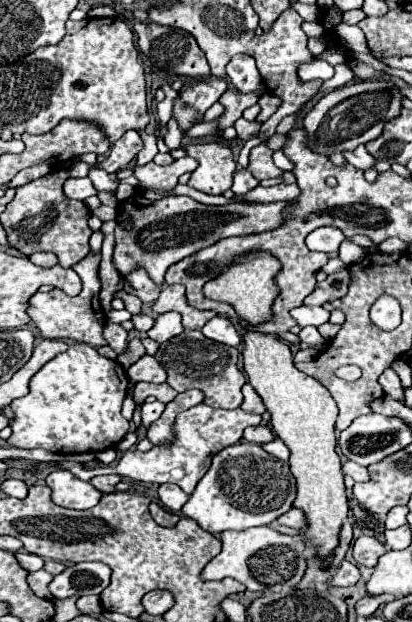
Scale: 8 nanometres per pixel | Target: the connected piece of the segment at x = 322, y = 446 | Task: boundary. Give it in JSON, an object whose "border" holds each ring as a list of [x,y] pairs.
{"border":[[[245,332],[243,342],[243,358],[249,384],[263,398],[267,412],[271,412],[273,432],[291,450],[291,474],[297,478],[297,498],[293,506],[303,508],[309,522],[303,538],[315,546],[317,556],[327,558],[339,544],[339,528],[349,512],[341,462],[339,454],[335,452],[337,404],[323,384],[293,366],[289,346],[277,336]]]}

